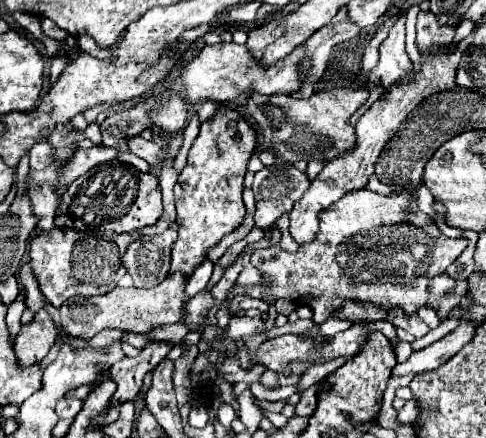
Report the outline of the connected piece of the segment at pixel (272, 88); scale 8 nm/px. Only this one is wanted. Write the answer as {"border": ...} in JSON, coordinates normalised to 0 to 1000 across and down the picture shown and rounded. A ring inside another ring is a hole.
{"border":[[[440,100],[440,105],[420,105],[412,123],[374,151],[370,160],[370,183],[379,192],[383,210],[383,233],[387,237],[412,237],[420,228],[436,228],[444,237],[473,233],[486,215],[502,205],[523,205],[535,215],[597,215],[617,201],[617,174],[613,174],[613,142],[626,132],[626,114],[609,110],[593,132],[580,132],[568,142],[560,155],[539,155],[527,132],[510,119],[506,105],[494,100]]]}

